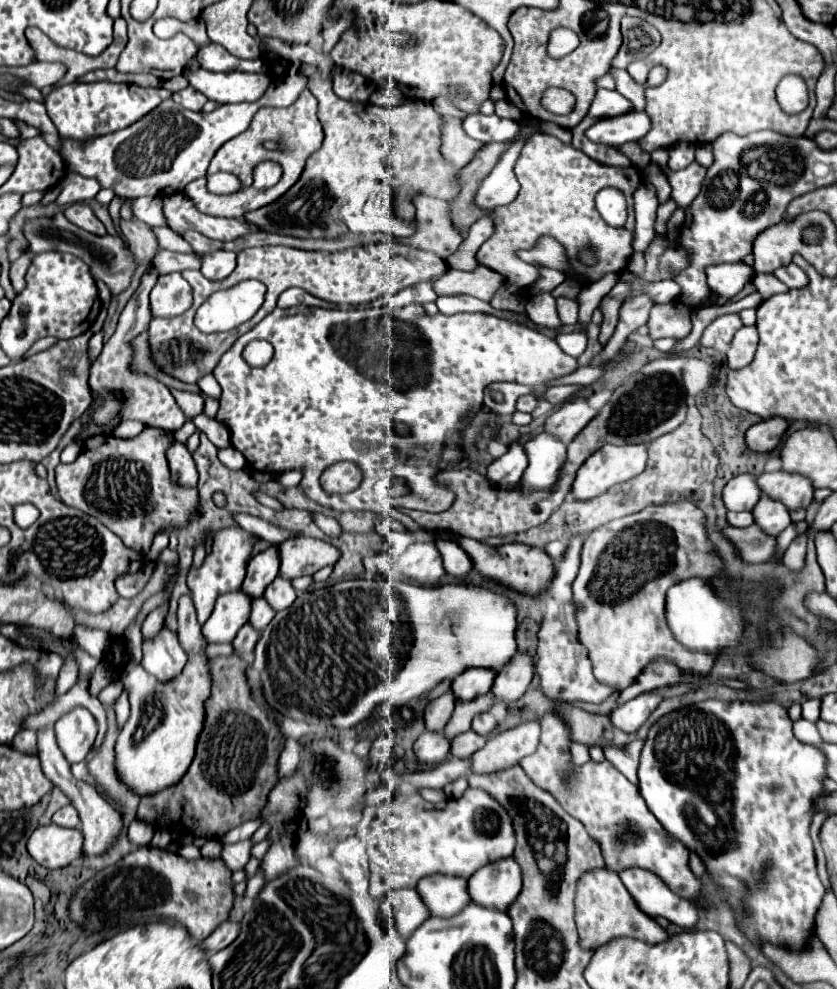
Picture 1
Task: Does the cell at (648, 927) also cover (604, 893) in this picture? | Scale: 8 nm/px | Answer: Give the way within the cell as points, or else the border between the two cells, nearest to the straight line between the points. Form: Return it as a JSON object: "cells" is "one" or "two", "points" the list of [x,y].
{"cells":"one","points":[[622,916]]}

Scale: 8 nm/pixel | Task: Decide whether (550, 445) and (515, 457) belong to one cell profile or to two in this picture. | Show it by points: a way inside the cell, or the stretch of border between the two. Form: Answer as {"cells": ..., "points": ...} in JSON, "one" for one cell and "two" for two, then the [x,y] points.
{"cells":"two","points":[[521,483],[521,477],[524,475],[524,470],[528,467],[528,455],[525,451],[525,442]]}

